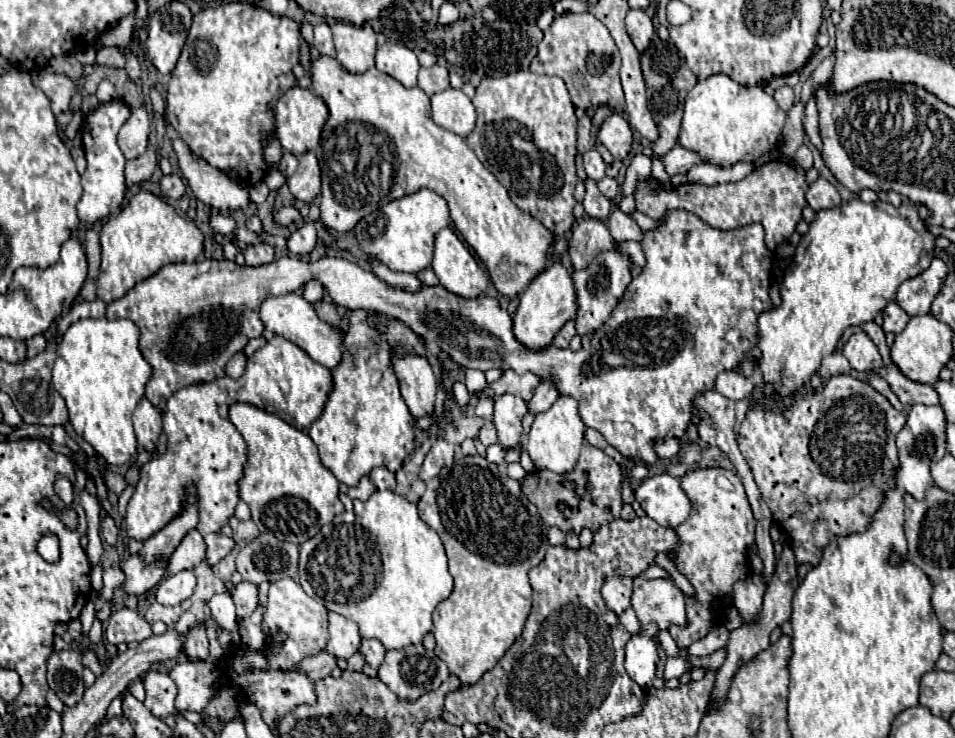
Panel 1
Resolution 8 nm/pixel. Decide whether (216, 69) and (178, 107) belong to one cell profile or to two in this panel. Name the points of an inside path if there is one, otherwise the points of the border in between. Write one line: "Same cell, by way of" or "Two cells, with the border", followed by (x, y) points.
Same cell, by way of (198, 103), (178, 105)

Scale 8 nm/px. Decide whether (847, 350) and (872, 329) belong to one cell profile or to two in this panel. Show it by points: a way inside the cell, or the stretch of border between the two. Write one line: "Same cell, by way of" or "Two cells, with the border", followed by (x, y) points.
Two cells, with the border (860, 330), (864, 331), (872, 339), (872, 342), (876, 343), (876, 346), (880, 351), (885, 366)

